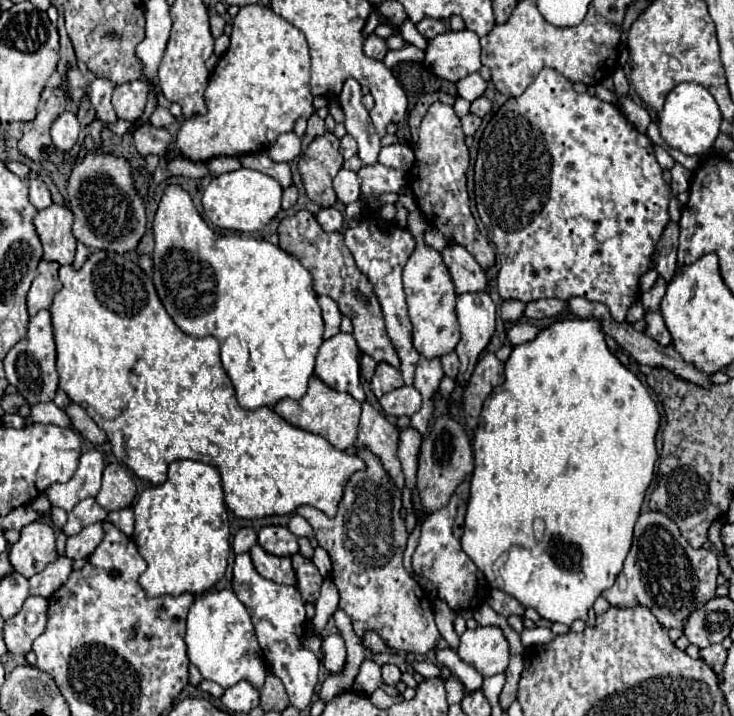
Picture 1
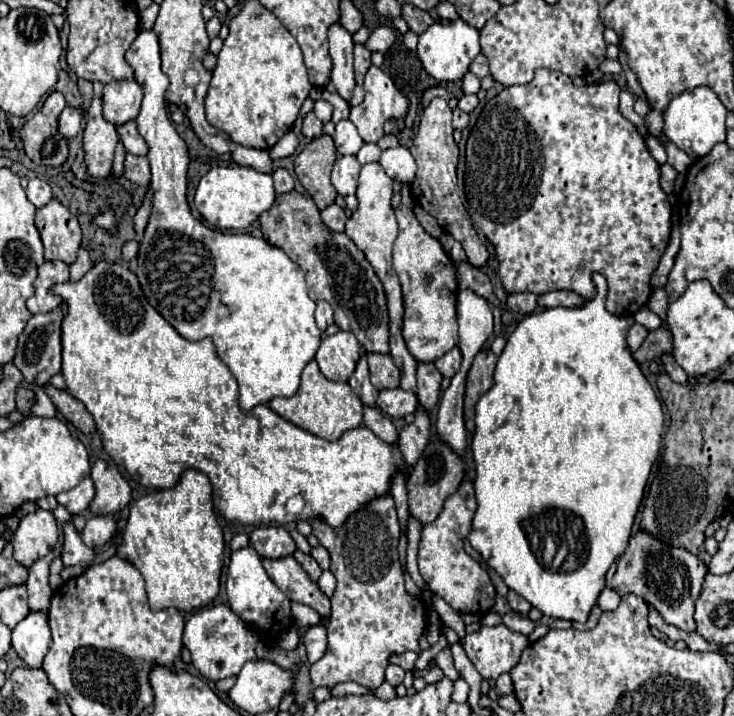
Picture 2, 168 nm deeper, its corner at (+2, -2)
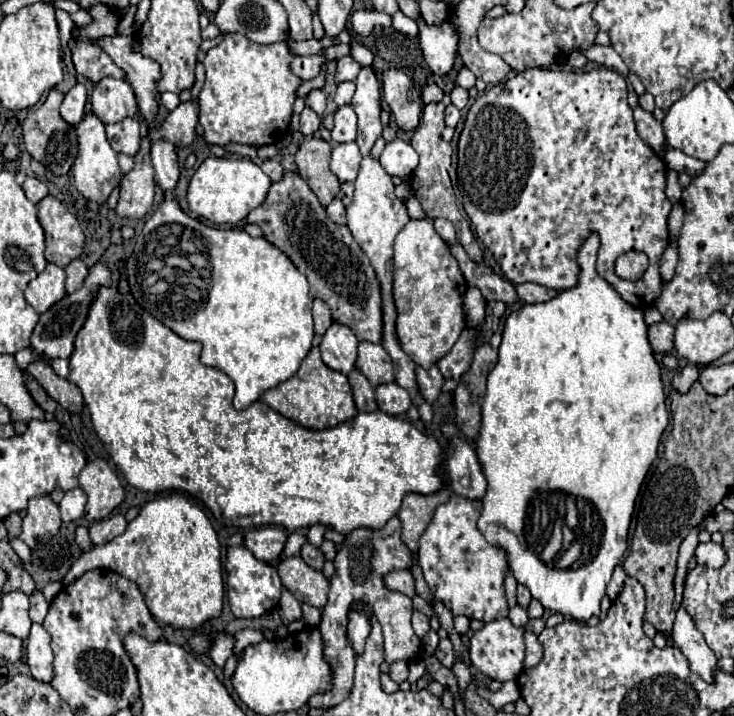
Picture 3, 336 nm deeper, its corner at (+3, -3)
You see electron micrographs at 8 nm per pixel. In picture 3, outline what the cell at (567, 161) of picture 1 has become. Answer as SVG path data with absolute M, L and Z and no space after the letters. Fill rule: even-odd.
M594 67L590 71L564 71L564 69L526 69L522 73L510 75L496 87L488 89L482 93L474 105L468 109L464 129L458 139L458 187L462 193L462 203L464 211L468 213L478 239L490 249L494 259L498 259L502 273L508 281L512 283L526 283L526 281L536 281L540 285L546 285L550 289L570 289L576 285L576 277L580 267L576 265L576 249L580 247L580 241L588 237L590 231L598 231L600 235L600 251L598 251L598 273L632 305L646 309L650 307L662 289L662 279L658 273L658 261L664 253L664 249L670 243L670 233L668 233L668 213L672 209L672 203L668 201L664 189L666 189L666 165L664 161L648 147L636 133L636 123L632 117L632 109L628 105L628 91L626 91L626 81L620 73L608 67ZM626 251L644 251L650 259L648 269L638 281L626 281L620 279L614 273L614 261L618 255Z

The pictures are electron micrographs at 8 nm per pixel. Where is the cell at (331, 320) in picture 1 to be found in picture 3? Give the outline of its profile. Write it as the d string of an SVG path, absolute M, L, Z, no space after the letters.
M314 299L312 313L314 313L314 331L318 335L324 335L326 329L332 325L332 315L330 315L328 305L324 305L324 301L320 301L320 299Z

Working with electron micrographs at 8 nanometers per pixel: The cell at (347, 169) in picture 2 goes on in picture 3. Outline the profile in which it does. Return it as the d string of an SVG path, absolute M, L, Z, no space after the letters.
M354 141L334 143L330 169L340 181L354 181L360 169L360 151Z

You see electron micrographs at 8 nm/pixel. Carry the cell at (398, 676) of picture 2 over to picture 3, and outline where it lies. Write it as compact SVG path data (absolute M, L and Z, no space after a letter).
M396 661L396 663L392 663L388 675L390 675L392 681L396 681L396 683L406 681L406 677L408 677L408 663L406 663L406 661Z

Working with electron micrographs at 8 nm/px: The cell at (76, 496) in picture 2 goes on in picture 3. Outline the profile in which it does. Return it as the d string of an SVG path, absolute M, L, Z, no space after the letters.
M74 487L74 489L64 493L64 497L62 497L62 501L58 505L60 505L60 515L62 515L64 523L80 519L84 515L86 493L80 487Z

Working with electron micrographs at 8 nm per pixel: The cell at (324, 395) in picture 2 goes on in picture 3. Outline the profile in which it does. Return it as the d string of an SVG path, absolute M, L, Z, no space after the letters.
M318 347L310 349L310 353L302 361L302 365L294 377L290 377L290 379L282 381L280 385L268 389L262 395L262 401L266 405L270 405L274 411L278 411L280 415L284 415L284 417L288 417L288 419L292 419L304 427L310 427L310 429L332 427L332 425L338 425L338 423L352 419L358 413L358 409L354 405L354 397L352 397L348 377L340 371L326 367L324 361L320 359Z

